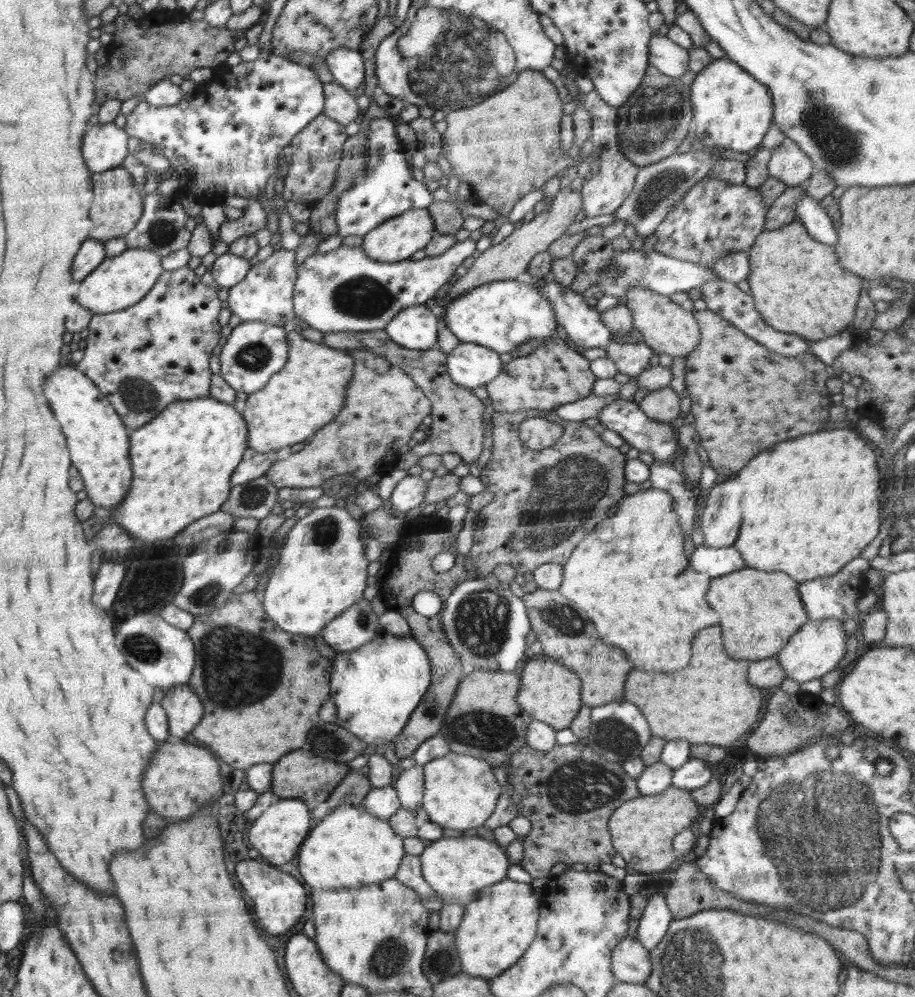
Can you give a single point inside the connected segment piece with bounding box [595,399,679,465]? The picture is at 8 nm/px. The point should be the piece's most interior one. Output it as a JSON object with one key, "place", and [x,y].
{"place":[625,417]}

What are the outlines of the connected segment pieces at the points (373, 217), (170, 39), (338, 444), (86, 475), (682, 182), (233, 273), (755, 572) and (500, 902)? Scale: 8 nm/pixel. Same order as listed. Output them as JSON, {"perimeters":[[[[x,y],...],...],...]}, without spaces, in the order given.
{"perimeters":[[[[375,118],[369,122],[364,176],[337,198],[335,221],[340,236],[364,236],[396,215],[407,210],[427,209],[433,203],[432,192],[422,181],[414,179],[409,156],[400,151],[398,144],[395,118]]],[[[119,13],[113,22],[116,25],[112,41],[114,48],[107,55],[107,63],[96,70],[96,90],[100,90],[100,104],[113,98],[123,102],[137,94],[142,94],[144,98],[152,85],[168,79],[172,74],[184,77],[195,68],[218,69],[235,52],[234,43],[244,38],[247,31],[210,26],[202,19],[156,25],[150,19],[144,23],[144,19],[130,18],[128,13]]],[[[352,350],[346,353],[355,360],[354,377],[348,385],[346,406],[334,421],[316,432],[315,437],[305,443],[302,450],[272,464],[265,478],[276,488],[320,487],[331,477],[344,474],[354,475],[359,482],[382,478],[397,467],[401,456],[400,448],[408,444],[412,433],[420,426],[422,420],[430,415],[430,401],[420,387],[415,385],[412,378],[409,378],[408,374],[398,366],[364,350]]],[[[64,366],[52,374],[52,382],[48,382],[48,402],[52,402],[52,410],[56,410],[56,418],[64,422],[64,434],[68,434],[68,446],[72,446],[72,462],[76,462],[76,470],[83,479],[83,494],[92,504],[113,509],[124,502],[126,492],[130,492],[132,470],[128,460],[128,432],[120,415],[114,411],[112,404],[102,395],[100,389],[87,378],[82,371],[74,367]]],[[[691,150],[639,167],[630,194],[615,210],[614,216],[618,220],[626,220],[626,222],[632,224],[636,232],[643,238],[653,234],[657,226],[663,222],[672,209],[675,209],[675,206],[679,204],[682,197],[689,192],[692,186],[708,176],[715,160],[720,156],[724,157],[725,152],[721,151],[721,153],[715,155],[704,150]]],[[[228,252],[217,256],[209,269],[215,286],[232,288],[247,276],[248,268],[250,268],[250,262],[247,258]]],[[[750,567],[711,579],[706,598],[720,617],[724,652],[736,661],[750,663],[778,654],[788,639],[809,621],[798,587],[799,582],[784,572],[766,572]]],[[[506,878],[483,888],[479,897],[465,906],[461,923],[454,932],[462,972],[491,980],[516,964],[536,936],[539,912],[538,897],[530,883]]]]}

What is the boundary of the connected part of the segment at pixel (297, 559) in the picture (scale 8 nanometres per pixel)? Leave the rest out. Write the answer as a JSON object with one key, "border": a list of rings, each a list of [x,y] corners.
{"border":[[[315,507],[308,515],[300,517],[288,531],[285,543],[279,549],[277,563],[273,565],[266,588],[264,588],[263,609],[268,618],[282,630],[292,634],[320,634],[321,630],[335,621],[346,609],[363,599],[368,580],[367,566],[360,536],[364,533],[360,522],[352,518],[343,507]]]}

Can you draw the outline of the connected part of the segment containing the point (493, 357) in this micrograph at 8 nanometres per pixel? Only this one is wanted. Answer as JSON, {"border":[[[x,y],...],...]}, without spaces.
{"border":[[[470,342],[460,343],[447,355],[450,379],[468,389],[486,386],[500,374],[502,366],[498,353]]]}

